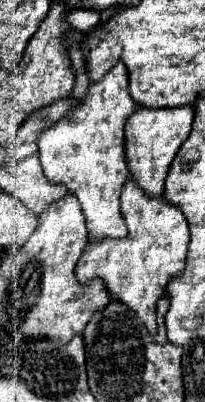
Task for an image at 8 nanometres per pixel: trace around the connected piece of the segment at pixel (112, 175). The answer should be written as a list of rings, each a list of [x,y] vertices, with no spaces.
[[[118,62],[100,82],[92,82],[88,94],[60,122],[52,124],[38,138],[40,162],[50,182],[66,186],[78,198],[86,218],[90,242],[126,238],[126,224],[120,214],[120,194],[128,180],[124,158],[124,124],[138,104],[128,94],[128,72]]]

